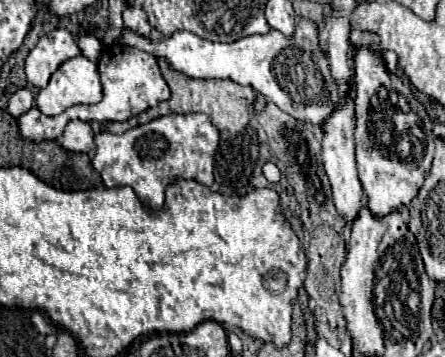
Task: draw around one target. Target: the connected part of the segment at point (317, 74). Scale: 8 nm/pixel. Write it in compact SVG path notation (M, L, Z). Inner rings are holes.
M299 17L291 39L271 29L267 35L249 35L233 43L213 43L189 31L177 31L165 41L151 41L125 29L121 43L139 47L155 57L165 57L173 69L195 79L231 79L239 85L251 85L281 111L297 117L297 121L321 127L321 121L341 105L341 89L337 89L337 81L329 73L329 63L325 61L325 53L321 53L317 33L319 25L315 21Z

